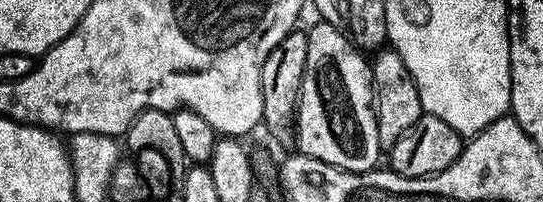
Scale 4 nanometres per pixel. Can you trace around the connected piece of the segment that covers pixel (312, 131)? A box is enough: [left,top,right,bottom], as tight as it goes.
[295,20,381,174]

